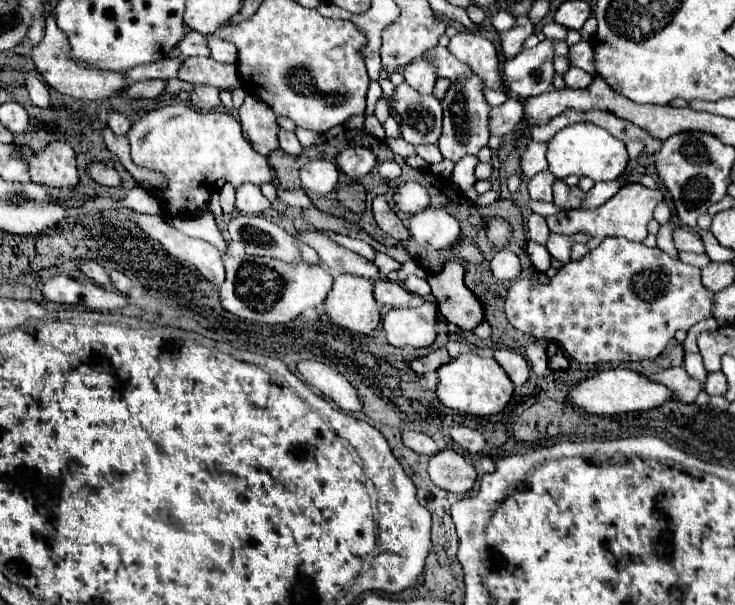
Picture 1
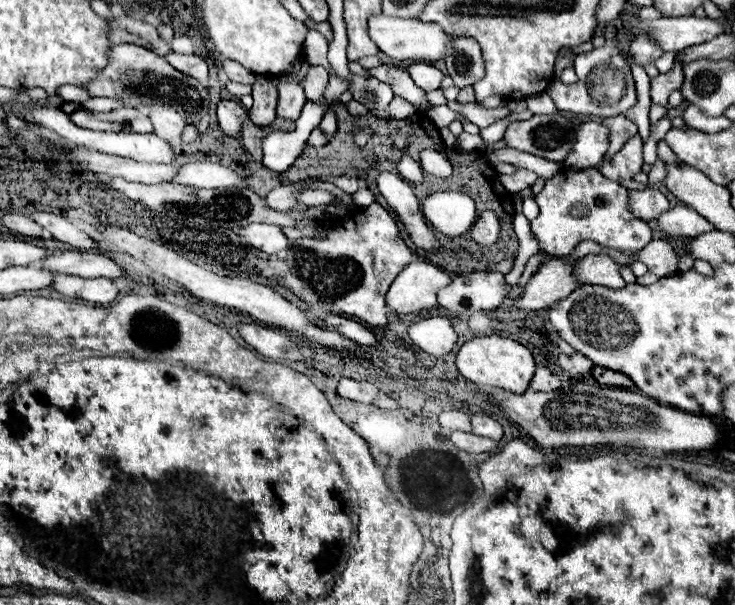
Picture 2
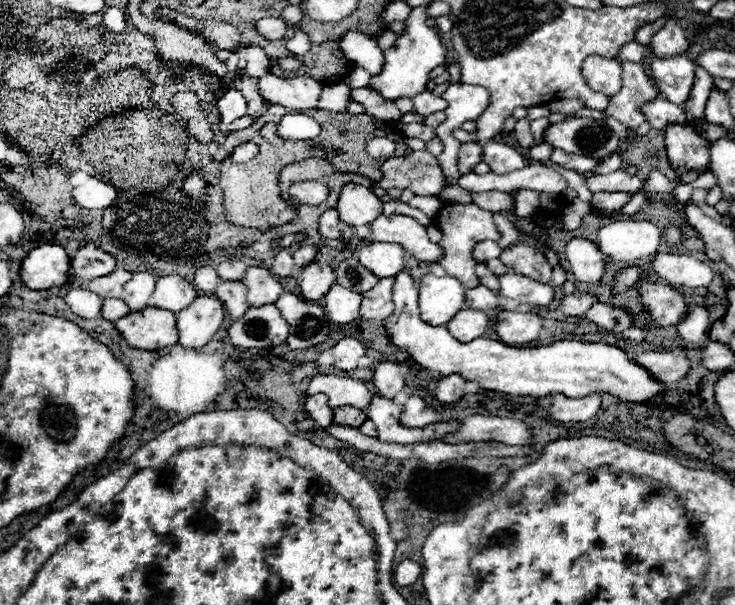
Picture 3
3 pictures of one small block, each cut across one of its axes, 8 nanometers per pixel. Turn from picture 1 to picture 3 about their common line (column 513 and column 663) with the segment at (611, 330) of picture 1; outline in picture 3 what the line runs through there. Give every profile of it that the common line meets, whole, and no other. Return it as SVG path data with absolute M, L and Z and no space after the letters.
M640 282L638 288L642 294L642 302L648 308L650 316L656 320L656 324L672 326L682 316L686 316L688 304L678 290L654 282Z

